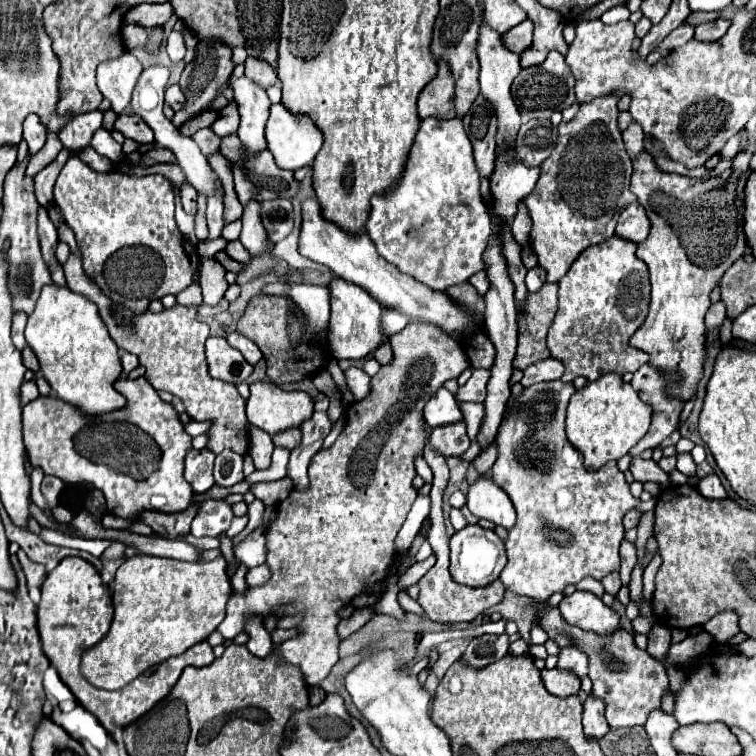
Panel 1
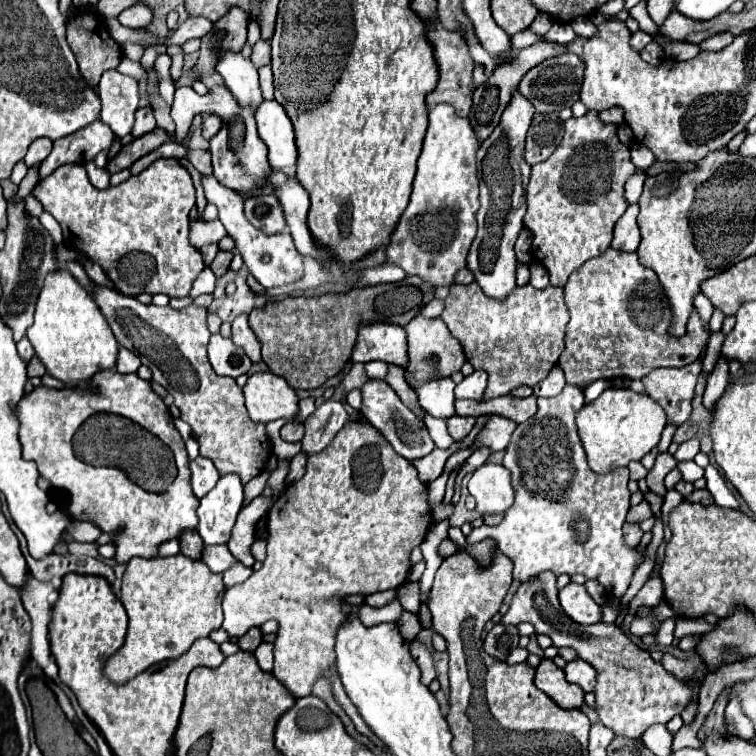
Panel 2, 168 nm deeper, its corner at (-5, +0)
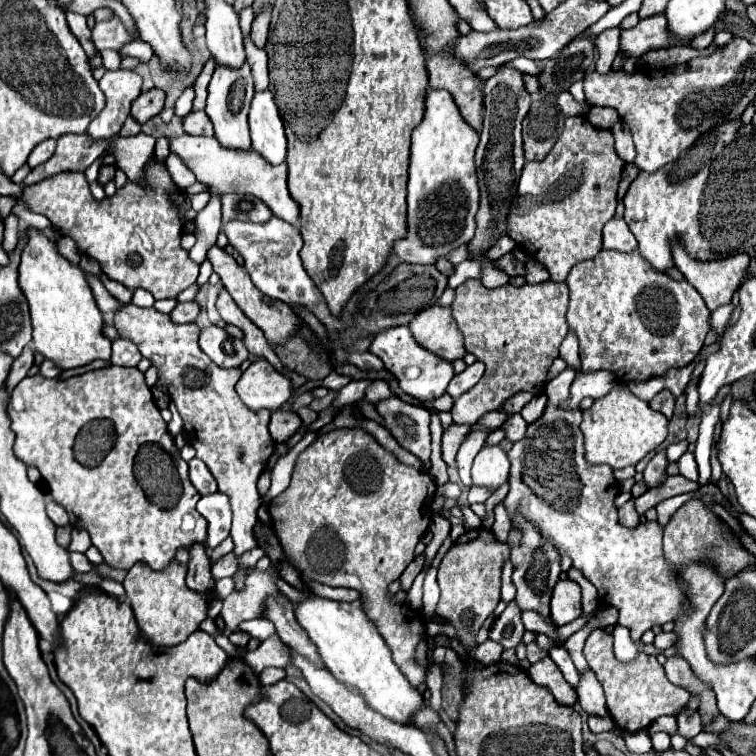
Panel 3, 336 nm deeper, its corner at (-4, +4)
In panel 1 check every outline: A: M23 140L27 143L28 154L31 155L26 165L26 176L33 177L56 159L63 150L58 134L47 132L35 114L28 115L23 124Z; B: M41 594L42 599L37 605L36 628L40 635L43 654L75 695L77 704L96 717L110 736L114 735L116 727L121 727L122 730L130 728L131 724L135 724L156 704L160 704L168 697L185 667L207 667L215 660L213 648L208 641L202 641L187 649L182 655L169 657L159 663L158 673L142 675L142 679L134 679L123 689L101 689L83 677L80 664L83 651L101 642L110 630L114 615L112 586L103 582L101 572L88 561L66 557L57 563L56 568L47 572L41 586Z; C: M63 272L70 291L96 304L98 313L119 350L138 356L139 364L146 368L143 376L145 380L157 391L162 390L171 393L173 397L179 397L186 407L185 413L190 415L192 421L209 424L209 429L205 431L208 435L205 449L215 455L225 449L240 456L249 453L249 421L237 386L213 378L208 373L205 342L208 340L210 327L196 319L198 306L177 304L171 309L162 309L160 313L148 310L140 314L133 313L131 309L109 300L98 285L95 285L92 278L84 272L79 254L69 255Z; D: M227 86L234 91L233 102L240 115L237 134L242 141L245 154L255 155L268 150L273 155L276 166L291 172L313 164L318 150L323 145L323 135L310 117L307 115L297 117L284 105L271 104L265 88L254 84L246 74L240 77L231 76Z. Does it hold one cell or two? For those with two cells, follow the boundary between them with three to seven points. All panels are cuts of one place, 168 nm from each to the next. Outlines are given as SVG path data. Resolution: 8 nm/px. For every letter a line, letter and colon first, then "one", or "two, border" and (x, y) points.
A: two, border (47, 132), (43, 146), (31, 155)
B: one
C: one
D: two, border (271, 104), (264, 128), (267, 149)

